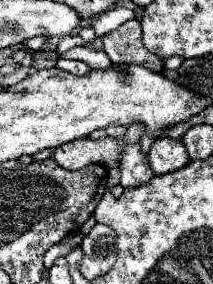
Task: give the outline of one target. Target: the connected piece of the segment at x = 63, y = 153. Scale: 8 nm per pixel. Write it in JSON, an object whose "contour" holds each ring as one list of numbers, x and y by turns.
{"contour":[[110,137,102,141,82,139,82,141,56,147,52,153,52,159,64,169,82,169,90,163,100,163,100,165,106,165,108,169,116,169,118,155,120,155,118,145,120,143]]}

